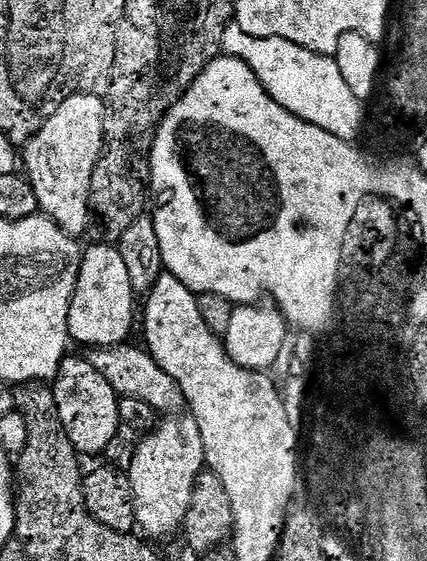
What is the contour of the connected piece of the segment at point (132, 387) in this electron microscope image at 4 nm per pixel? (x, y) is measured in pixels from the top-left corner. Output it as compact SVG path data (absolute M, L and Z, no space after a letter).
M125 342L109 348L91 349L87 353L90 366L94 366L94 370L98 370L98 374L102 374L106 382L110 382L117 396L146 402L157 414L183 413L186 403L178 382L174 382L174 378L170 378L170 374L166 374L166 370L162 370L158 362L154 362L147 347L132 343Z

